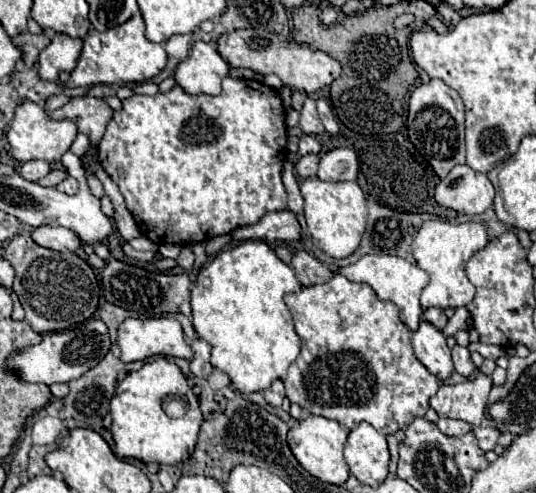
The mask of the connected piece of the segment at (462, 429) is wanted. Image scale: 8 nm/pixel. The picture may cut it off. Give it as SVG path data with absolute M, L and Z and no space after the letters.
M439 419L435 425L439 427L441 433L451 435L451 437L461 437L461 435L465 435L465 433L471 431L471 425L469 423L457 421L457 419Z

